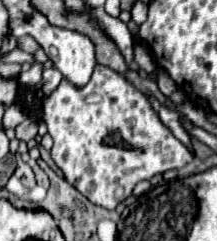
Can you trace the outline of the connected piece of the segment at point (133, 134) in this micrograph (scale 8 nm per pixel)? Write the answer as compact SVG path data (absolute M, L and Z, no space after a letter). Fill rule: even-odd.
M95 66L95 72L87 86L75 88L67 80L61 80L59 88L41 100L43 120L49 126L49 134L53 138L53 162L61 168L65 180L75 186L83 196L87 196L93 204L99 204L107 210L113 210L119 202L131 196L133 188L141 180L149 180L155 174L163 174L173 168L183 168L193 162L193 154L171 134L171 130L157 118L147 96L139 92L133 84L129 84L121 74L107 66ZM107 136L119 136L121 144L105 144Z

